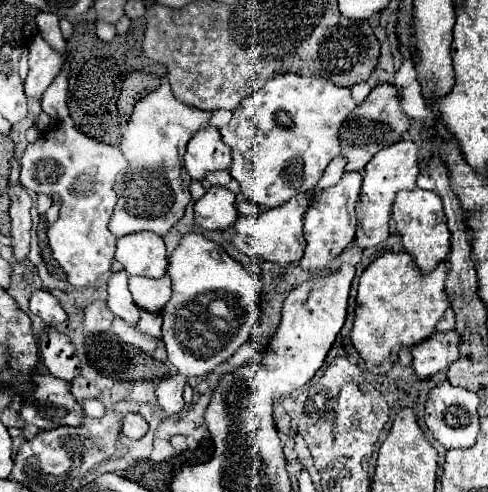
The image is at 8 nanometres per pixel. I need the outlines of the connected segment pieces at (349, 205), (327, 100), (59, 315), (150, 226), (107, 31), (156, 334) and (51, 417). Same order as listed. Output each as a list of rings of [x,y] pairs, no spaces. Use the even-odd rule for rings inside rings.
[[[344,172],[342,180],[326,190],[320,190],[318,196],[312,200],[304,214],[304,238],[306,238],[306,250],[300,260],[302,270],[308,272],[320,272],[322,268],[330,266],[334,258],[340,256],[340,252],[354,240],[354,228],[356,228],[356,214],[354,206],[360,194],[362,174],[360,172]]]
[[[292,72],[268,80],[260,90],[246,96],[234,110],[232,120],[220,128],[222,140],[232,148],[230,176],[240,184],[242,194],[256,202],[262,210],[282,206],[300,192],[316,188],[328,162],[340,154],[338,130],[354,108],[356,104],[350,96],[350,90],[334,86],[328,80],[304,78]]]
[[[46,290],[32,292],[32,296],[30,296],[30,312],[40,316],[46,324],[56,324],[56,322],[64,322],[66,320],[66,314],[60,308],[58,300]]]
[[[166,80],[158,86],[158,90],[136,102],[134,114],[130,116],[120,142],[120,150],[128,160],[128,168],[118,174],[114,186],[118,194],[118,204],[108,224],[114,236],[126,236],[142,230],[164,236],[182,218],[184,208],[190,202],[188,186],[192,182],[182,164],[182,158],[188,140],[200,128],[208,126],[210,116],[212,112],[178,102],[170,92],[170,84]]]
[[[96,22],[96,36],[102,40],[102,42],[112,42],[116,38],[116,28],[106,24],[106,22]]]
[[[138,308],[138,312],[140,312],[140,320],[136,322],[134,328],[140,334],[146,334],[146,336],[150,336],[154,340],[160,340],[162,338],[162,318],[160,318],[160,314],[146,312],[144,308]]]
[[[34,374],[34,388],[22,402],[20,418],[40,430],[76,426],[82,420],[80,402],[68,392],[68,382],[52,374]]]

